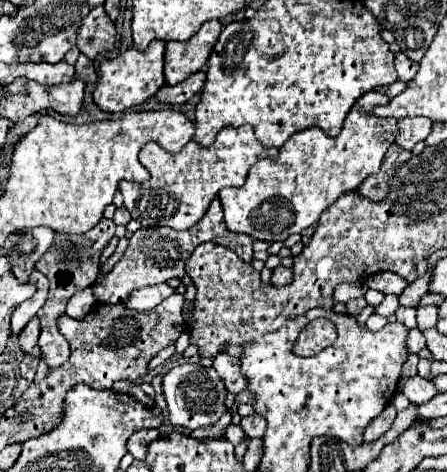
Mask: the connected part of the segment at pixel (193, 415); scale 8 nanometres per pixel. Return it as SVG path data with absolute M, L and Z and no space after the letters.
M180 364L164 376L162 386L164 386L164 398L168 404L172 426L184 428L188 432L216 424L222 418L222 414L228 410L226 388L214 368L204 368L200 364Z

